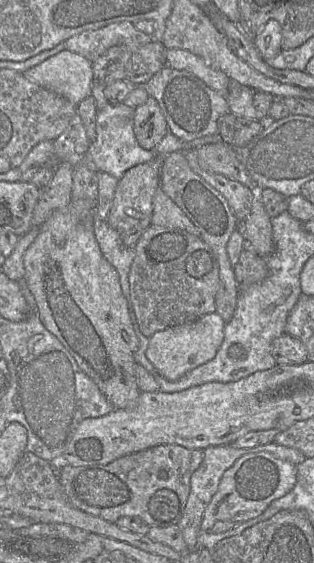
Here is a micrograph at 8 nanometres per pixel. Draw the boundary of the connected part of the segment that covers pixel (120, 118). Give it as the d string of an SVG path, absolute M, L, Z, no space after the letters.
M122 102L117 105L107 103L104 107L97 109L96 138L90 142L83 162L87 162L98 172L105 172L120 179L130 168L147 163L155 157L161 158L162 160L166 155L172 152L183 153L185 151L195 150L203 145L222 142L219 133L185 142L176 137L168 129L154 150L146 150L138 144L134 135L134 112L135 108L127 106Z

